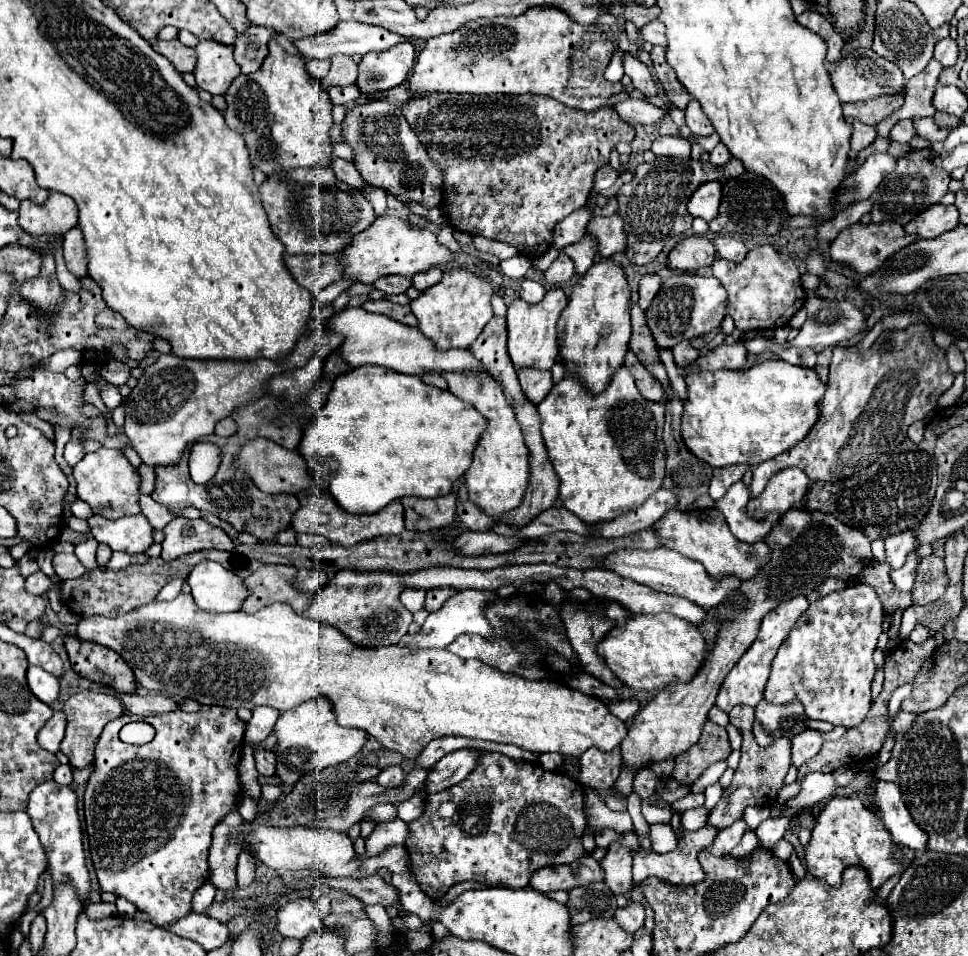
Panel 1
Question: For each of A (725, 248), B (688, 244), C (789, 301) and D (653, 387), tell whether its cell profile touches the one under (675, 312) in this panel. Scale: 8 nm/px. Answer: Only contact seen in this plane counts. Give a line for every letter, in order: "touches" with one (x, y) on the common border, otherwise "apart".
A: apart
B: touches (686, 272)
C: touches (725, 291)
D: apart

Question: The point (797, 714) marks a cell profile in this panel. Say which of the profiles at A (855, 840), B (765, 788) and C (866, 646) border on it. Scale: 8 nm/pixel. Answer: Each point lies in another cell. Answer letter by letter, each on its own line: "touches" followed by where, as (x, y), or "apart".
A: apart
B: touches (754, 737)
C: touches (788, 702)

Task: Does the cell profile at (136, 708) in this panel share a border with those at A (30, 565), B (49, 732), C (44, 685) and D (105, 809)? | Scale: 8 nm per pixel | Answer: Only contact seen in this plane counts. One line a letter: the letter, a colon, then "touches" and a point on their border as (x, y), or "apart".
A: apart
B: apart
C: apart
D: touches (150, 715)

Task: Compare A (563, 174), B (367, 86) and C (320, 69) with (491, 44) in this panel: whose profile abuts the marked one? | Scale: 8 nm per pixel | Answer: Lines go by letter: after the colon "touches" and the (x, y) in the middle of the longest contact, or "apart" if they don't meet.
A: touches (556, 101)
B: touches (411, 69)
C: apart

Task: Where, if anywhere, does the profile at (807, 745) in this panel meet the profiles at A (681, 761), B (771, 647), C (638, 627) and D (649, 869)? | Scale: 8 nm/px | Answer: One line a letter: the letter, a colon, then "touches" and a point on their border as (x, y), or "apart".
A: apart
B: apart
C: apart
D: apart

